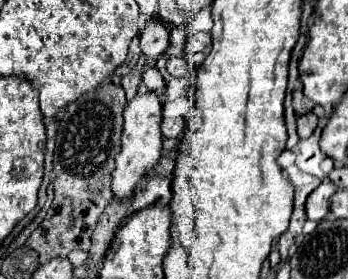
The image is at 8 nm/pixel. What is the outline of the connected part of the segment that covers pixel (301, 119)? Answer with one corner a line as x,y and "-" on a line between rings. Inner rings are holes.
313,112
297,116
297,134
299,138
309,138
317,126
317,116

